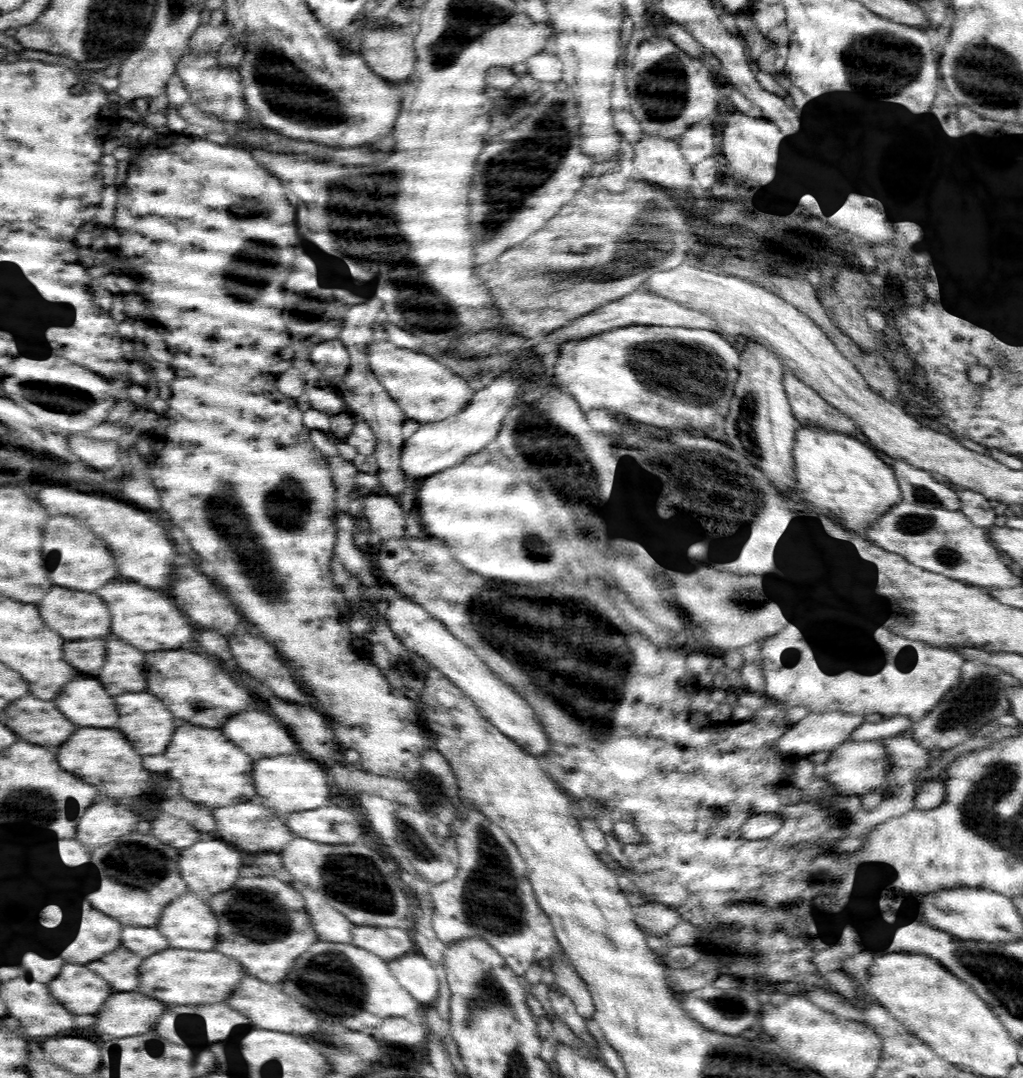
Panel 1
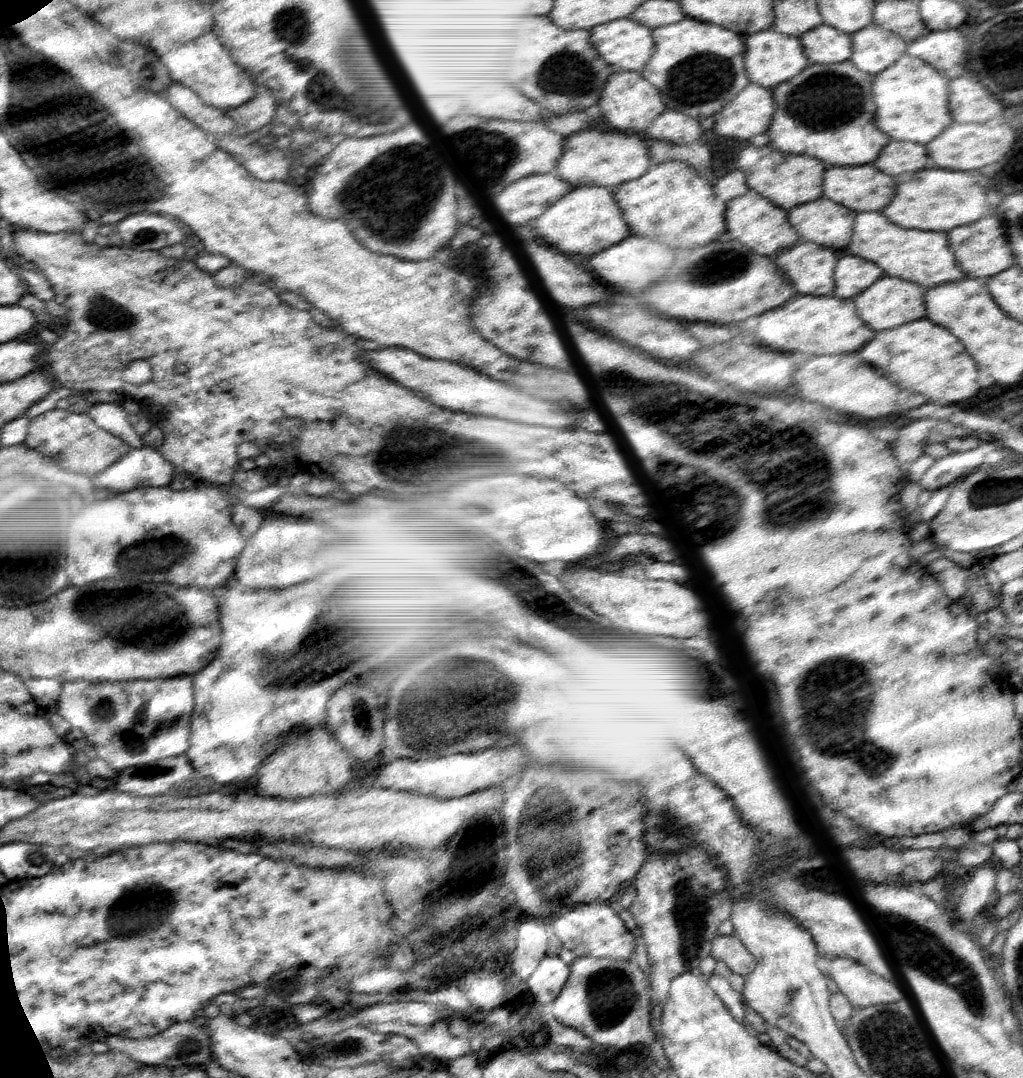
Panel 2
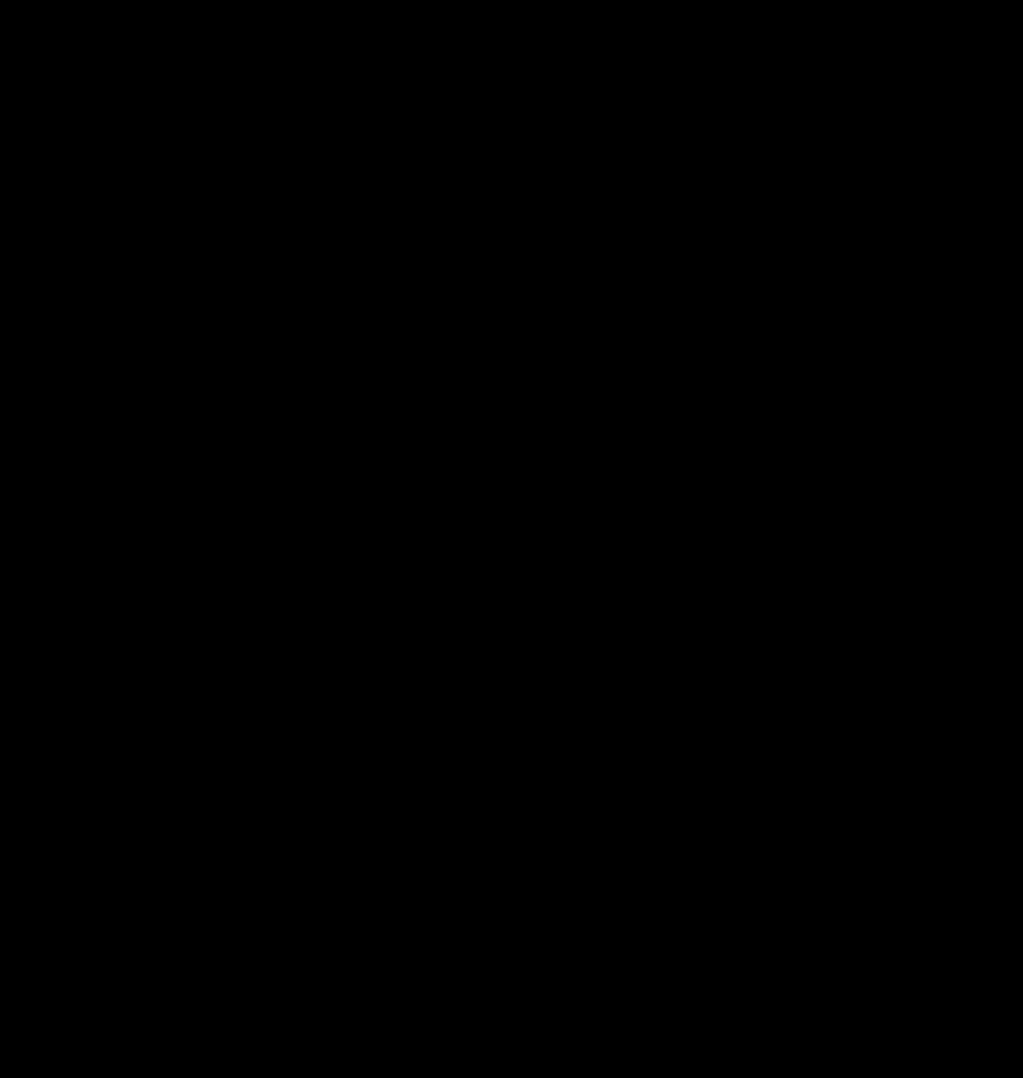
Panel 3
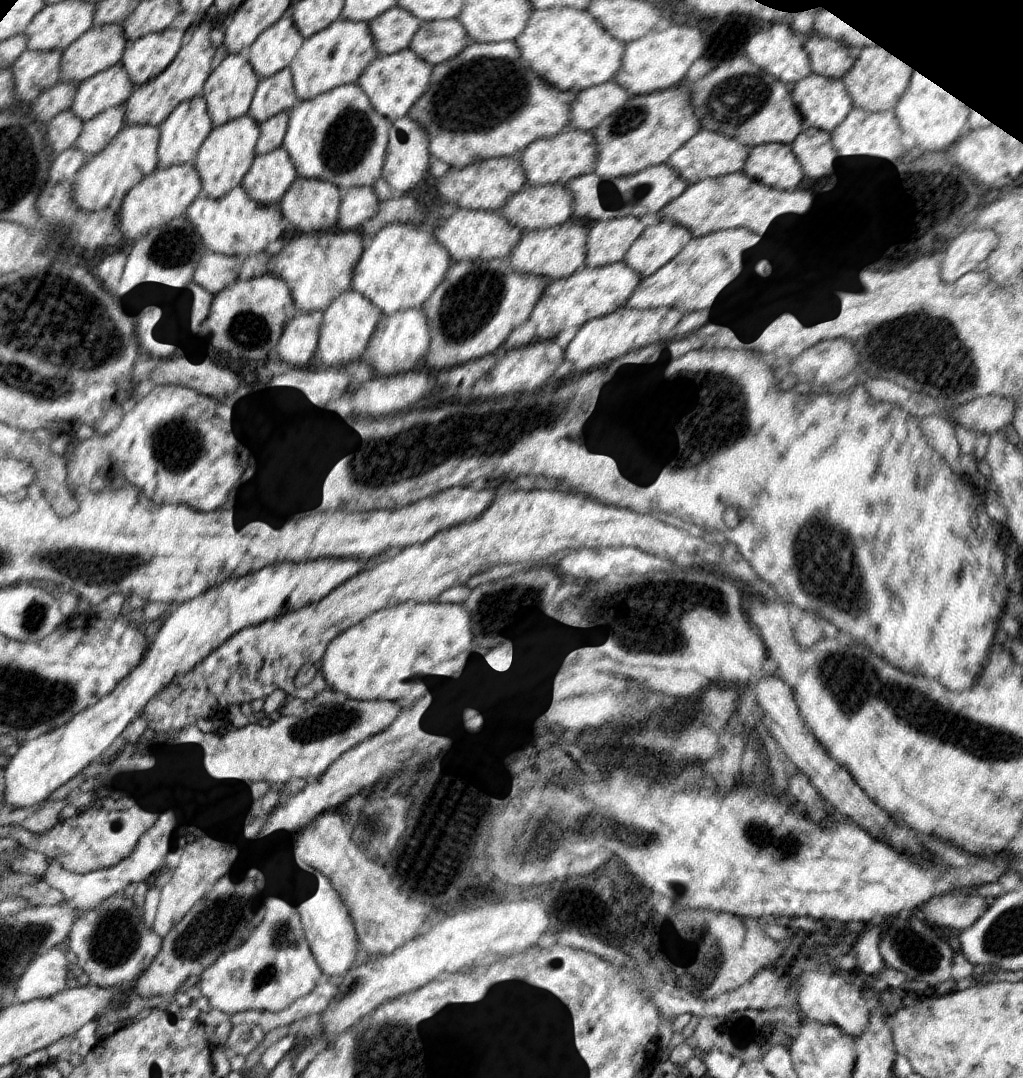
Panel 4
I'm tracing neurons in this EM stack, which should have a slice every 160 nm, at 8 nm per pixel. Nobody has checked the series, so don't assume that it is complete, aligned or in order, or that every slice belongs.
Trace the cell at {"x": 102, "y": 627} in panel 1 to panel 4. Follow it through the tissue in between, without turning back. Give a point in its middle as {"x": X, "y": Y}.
{"x": 657, "y": 245}

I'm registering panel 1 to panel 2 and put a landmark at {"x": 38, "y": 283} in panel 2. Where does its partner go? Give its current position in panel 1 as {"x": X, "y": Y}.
{"x": 863, "y": 977}

